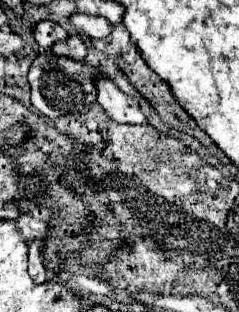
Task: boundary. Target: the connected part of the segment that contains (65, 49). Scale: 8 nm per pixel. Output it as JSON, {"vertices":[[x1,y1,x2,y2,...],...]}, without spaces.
{"vertices":[[74,34,74,36,70,36,68,40,54,44,54,46,50,48,50,54,58,56,58,58,64,56,64,58,74,58,74,60,82,62,84,56,86,56,86,44,82,42,82,38,80,38,78,34]]}

